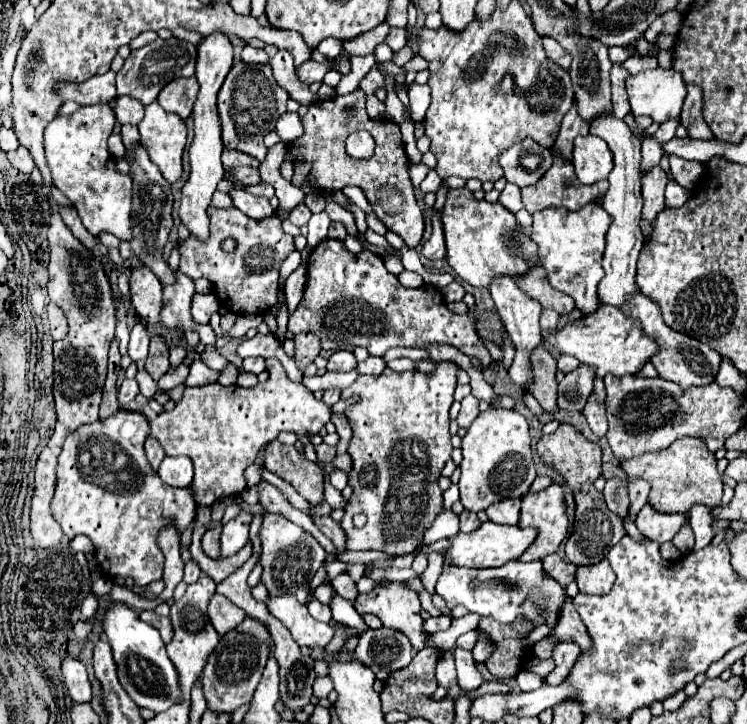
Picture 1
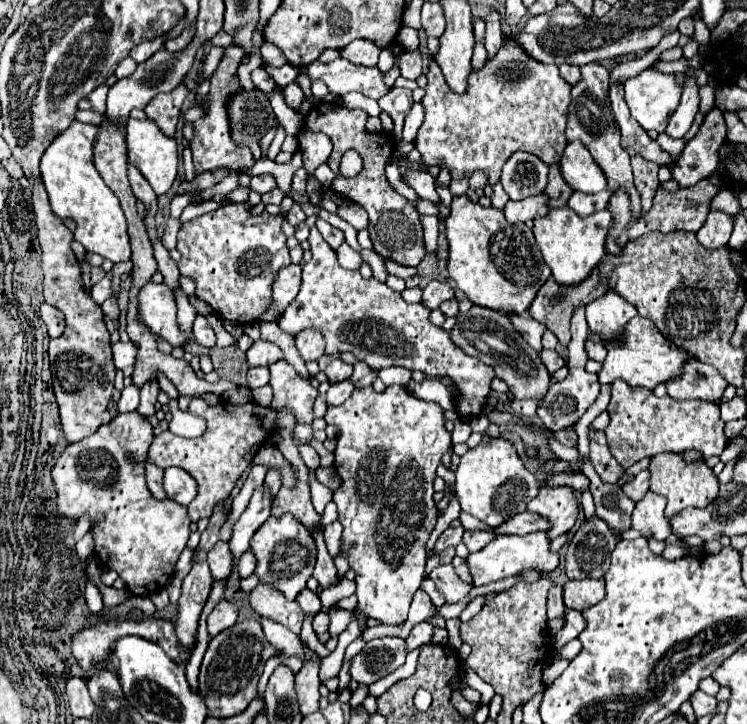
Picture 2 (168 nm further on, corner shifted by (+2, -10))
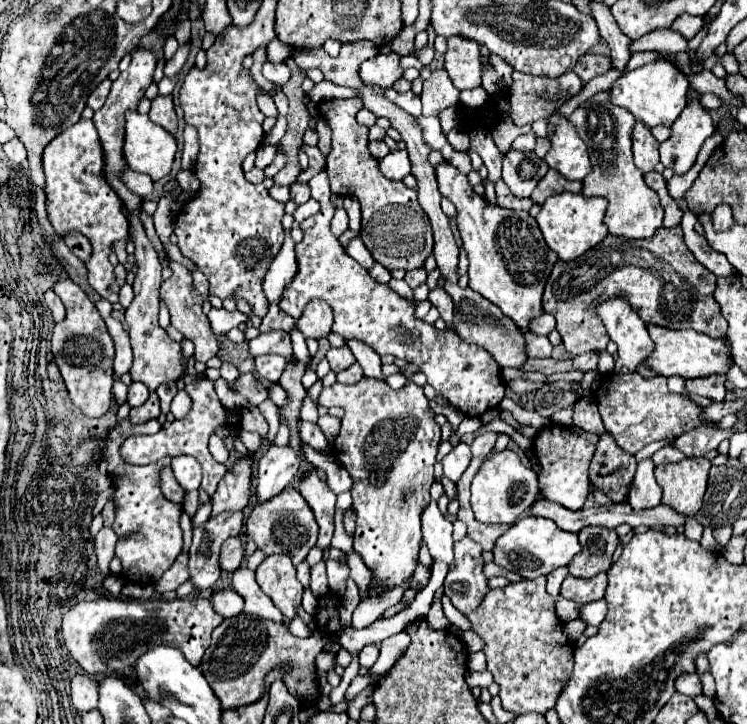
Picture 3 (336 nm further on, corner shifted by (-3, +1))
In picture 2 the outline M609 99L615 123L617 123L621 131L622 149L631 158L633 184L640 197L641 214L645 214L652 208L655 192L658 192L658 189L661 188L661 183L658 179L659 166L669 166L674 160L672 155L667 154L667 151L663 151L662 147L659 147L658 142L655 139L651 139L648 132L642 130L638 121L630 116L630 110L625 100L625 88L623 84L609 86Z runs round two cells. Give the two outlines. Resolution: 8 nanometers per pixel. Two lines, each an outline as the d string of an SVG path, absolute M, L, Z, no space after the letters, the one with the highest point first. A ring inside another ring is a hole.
M623 84L609 86L609 99L611 111L615 123L621 131L621 146L631 157L639 156L658 164L658 166L669 166L674 160L672 155L663 151L655 139L651 139L648 132L630 116L630 110L625 100L625 88Z
M631 157L633 184L640 197L641 214L650 211L655 192L658 192L658 189L661 188L658 179L658 168L658 164L647 161L643 157Z

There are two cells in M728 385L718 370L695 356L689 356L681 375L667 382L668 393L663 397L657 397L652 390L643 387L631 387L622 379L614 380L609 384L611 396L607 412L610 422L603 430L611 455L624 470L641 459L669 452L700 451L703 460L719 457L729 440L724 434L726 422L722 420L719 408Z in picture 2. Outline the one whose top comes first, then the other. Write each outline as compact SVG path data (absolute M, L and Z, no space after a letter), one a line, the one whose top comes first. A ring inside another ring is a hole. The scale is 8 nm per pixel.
M689 356L681 375L670 379L666 392L671 399L690 400L703 398L705 402L719 404L722 393L729 383L711 364L702 363L695 356Z
M622 379L614 380L609 387L611 396L607 412L610 422L603 431L611 455L624 470L641 459L662 453L700 451L705 460L712 456L719 457L726 448L729 439L724 434L726 422L721 418L719 404L705 402L703 398L676 400L668 394L657 397L652 390L631 387Z

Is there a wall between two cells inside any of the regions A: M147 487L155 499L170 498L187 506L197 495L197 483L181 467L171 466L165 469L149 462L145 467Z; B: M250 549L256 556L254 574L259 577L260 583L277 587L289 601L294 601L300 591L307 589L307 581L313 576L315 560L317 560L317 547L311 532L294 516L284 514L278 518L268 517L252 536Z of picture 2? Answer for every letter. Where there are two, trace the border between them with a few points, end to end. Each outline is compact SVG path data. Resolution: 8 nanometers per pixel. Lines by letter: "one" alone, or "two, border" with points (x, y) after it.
A: two, border (164, 469), (162, 487), (167, 497)
B: one

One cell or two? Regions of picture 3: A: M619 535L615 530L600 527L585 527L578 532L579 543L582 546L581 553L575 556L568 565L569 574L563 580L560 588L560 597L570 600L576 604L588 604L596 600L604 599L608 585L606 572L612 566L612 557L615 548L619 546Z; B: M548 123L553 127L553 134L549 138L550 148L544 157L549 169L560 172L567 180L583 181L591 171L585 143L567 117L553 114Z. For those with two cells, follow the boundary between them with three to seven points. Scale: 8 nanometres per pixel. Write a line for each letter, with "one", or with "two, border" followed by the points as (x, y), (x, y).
A: two, border (605, 573), (600, 572), (591, 577), (576, 577), (569, 574)
B: one

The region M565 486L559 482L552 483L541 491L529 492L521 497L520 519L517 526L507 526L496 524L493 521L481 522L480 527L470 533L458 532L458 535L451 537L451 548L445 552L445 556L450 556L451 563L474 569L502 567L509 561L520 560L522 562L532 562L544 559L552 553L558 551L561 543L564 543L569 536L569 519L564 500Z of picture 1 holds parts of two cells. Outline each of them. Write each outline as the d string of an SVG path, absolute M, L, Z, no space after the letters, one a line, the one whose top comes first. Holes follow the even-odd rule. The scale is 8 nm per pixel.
M559 482L552 483L541 491L529 492L521 497L520 519L517 526L528 528L533 527L537 530L537 536L528 550L520 557L522 562L532 562L544 559L552 553L558 551L561 543L564 543L569 536L569 519L564 500L565 486Z
M493 521L481 522L480 527L470 533L458 532L451 537L451 548L445 552L451 563L474 569L502 567L509 561L519 560L536 539L537 530L533 527L507 526Z

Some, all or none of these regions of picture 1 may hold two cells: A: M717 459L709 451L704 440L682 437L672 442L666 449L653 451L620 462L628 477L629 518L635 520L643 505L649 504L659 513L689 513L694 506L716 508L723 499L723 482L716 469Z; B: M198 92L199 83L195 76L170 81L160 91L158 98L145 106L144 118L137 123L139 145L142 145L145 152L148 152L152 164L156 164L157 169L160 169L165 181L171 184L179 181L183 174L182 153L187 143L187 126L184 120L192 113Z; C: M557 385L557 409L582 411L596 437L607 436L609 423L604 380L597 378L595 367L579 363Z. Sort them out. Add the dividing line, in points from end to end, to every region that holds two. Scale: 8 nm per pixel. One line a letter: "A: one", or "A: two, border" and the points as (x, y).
A: two, border (628, 478), (644, 479), (647, 482), (650, 486), (647, 503)
B: two, border (155, 100), (167, 112), (173, 112), (183, 120)
C: two, border (597, 378), (590, 395), (582, 411)

